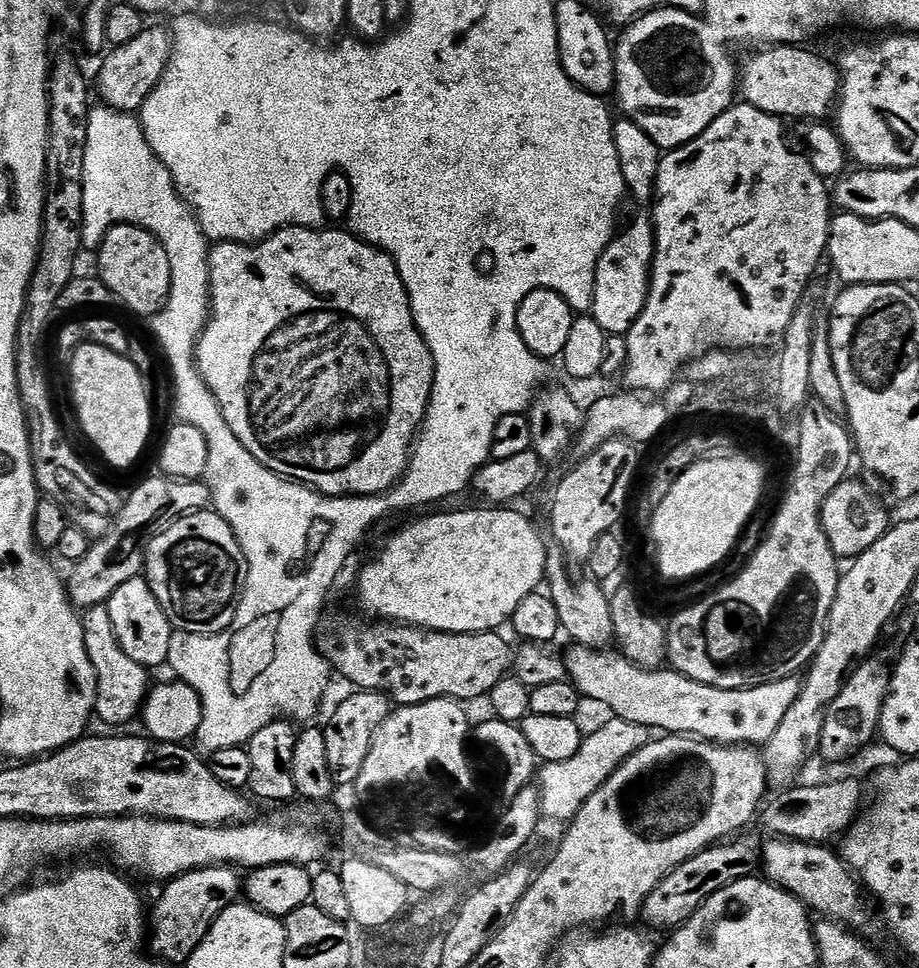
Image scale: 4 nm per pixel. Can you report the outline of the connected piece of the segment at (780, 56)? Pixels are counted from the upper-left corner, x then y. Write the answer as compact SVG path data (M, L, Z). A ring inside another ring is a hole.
M768 46L757 56L742 64L742 96L747 103L771 116L796 120L795 122L820 122L833 111L840 94L840 74L835 63L823 60L816 52L807 52L804 46Z

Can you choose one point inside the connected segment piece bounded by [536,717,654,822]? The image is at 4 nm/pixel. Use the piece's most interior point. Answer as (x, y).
(563, 786)

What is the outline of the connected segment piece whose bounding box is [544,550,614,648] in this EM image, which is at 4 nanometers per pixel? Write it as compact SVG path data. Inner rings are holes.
M555 550L547 553L544 563L546 577L546 592L551 596L554 606L558 610L558 618L563 635L569 636L572 642L585 648L604 648L613 643L612 623L610 622L610 606L608 592L599 583L575 584L568 573L570 567L563 551ZM548 584L548 588L547 588ZM609 643L609 644L608 644Z

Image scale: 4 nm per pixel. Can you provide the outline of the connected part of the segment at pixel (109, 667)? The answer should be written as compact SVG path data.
M94 604L83 609L82 625L84 627L84 649L93 666L96 679L94 712L108 724L124 724L141 709L142 703L150 690L148 684L149 669L134 662L130 654L122 650L114 630L110 626L110 616L104 604Z

